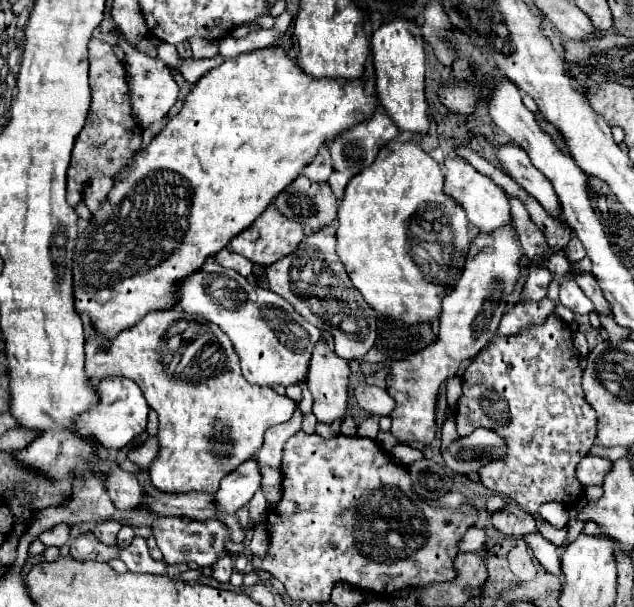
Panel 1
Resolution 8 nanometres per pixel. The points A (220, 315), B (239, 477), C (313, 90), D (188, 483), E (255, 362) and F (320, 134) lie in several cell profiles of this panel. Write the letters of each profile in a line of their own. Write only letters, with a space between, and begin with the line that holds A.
A E
B
C F
D

